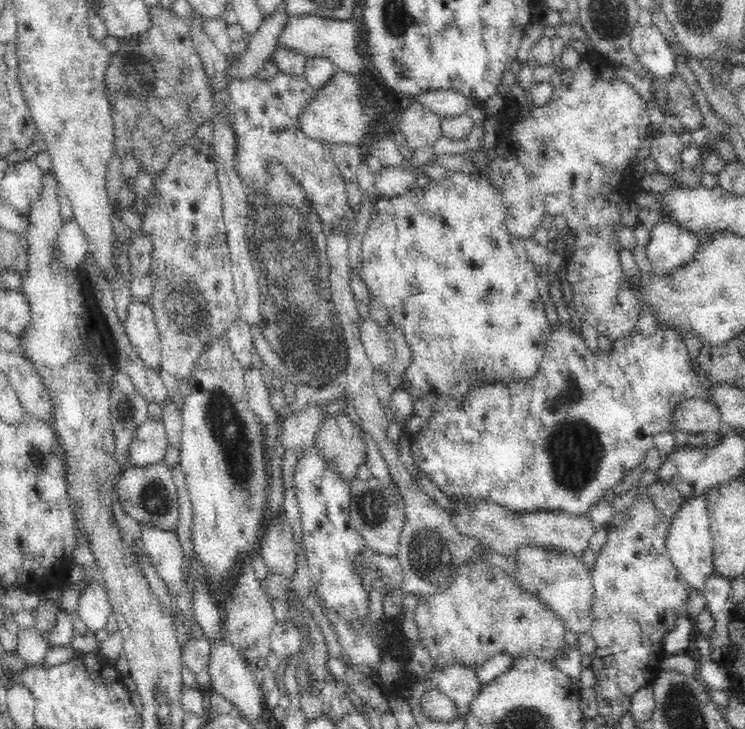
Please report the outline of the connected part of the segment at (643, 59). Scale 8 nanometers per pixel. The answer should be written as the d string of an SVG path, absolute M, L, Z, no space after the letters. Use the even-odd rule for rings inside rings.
M638 23L631 34L631 50L644 70L662 80L676 75L676 56L666 36L655 26Z

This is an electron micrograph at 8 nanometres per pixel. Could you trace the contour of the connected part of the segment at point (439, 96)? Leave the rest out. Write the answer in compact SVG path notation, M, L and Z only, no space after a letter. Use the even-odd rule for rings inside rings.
M454 89L426 90L415 94L413 98L442 117L468 114L476 106L470 98Z

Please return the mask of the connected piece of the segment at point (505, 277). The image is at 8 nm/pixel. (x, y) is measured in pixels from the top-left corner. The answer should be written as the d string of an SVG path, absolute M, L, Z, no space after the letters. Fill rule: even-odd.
M476 170L470 172L449 171L442 180L430 181L428 188L421 188L414 184L410 190L399 194L395 197L380 197L373 202L371 218L368 228L365 231L360 246L360 255L358 256L357 273L360 279L368 287L370 294L380 300L390 315L390 325L394 326L397 331L401 331L409 344L411 350L411 363L404 371L401 389L405 389L414 399L414 413L416 419L421 421L434 414L434 404L443 395L452 395L454 399L460 400L462 396L471 390L475 379L483 377L508 379L508 378L530 378L536 374L539 364L543 359L547 338L552 333L552 326L546 318L545 305L547 300L540 295L537 288L534 263L526 251L526 242L524 239L516 240L513 234L509 233L506 222L507 212L504 195L493 182L485 171ZM474 367L477 373L470 373Z

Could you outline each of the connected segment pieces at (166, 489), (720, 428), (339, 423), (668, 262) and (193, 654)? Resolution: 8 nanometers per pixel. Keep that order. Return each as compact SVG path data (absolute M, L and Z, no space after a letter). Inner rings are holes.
M165 462L145 467L130 467L116 482L119 504L134 520L166 531L177 531L178 492L172 480L171 467Z
M705 397L678 405L673 414L672 429L686 433L702 433L715 441L727 430L722 424L722 413L716 404Z
M346 414L327 416L316 435L314 444L322 449L323 456L328 460L332 458L333 462L337 462L337 469L350 480L355 478L358 466L365 464L365 458L368 457L368 442L365 440L364 430L360 424L352 422Z
M670 218L655 224L649 237L645 253L652 265L652 273L663 278L674 278L674 274L686 268L701 244L696 232Z
M189 633L187 642L182 649L181 661L192 673L195 673L195 680L199 690L206 693L210 689L208 665L213 653L212 643L207 637L196 638Z

